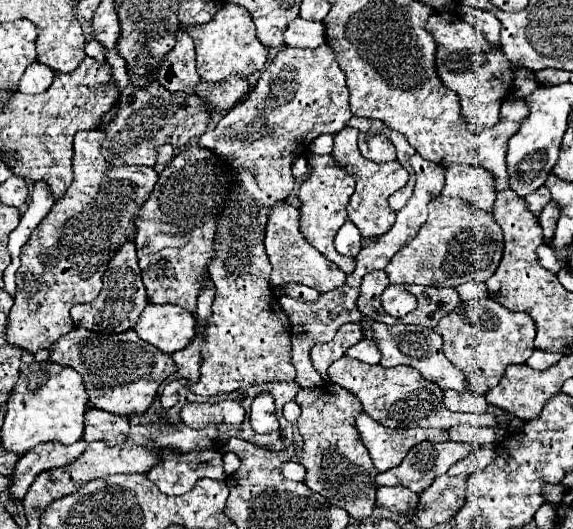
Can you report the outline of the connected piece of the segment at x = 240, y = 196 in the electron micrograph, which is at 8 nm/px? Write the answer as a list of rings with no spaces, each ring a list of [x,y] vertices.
[[[322,44],[318,48],[294,48],[294,46],[284,46],[276,58],[270,62],[268,68],[264,68],[260,72],[260,78],[256,82],[256,86],[252,88],[252,92],[246,96],[244,102],[240,102],[236,108],[232,108],[218,124],[214,130],[208,130],[200,136],[198,144],[208,148],[208,150],[214,150],[216,154],[220,154],[228,164],[230,164],[230,170],[234,170],[234,182],[232,182],[232,188],[228,192],[228,198],[226,198],[226,206],[218,218],[218,240],[216,240],[216,256],[214,256],[214,262],[210,262],[210,280],[214,282],[216,286],[216,298],[214,298],[214,304],[212,304],[212,318],[208,322],[208,328],[206,328],[206,344],[202,348],[202,368],[200,368],[200,382],[194,386],[194,392],[200,394],[200,396],[214,396],[214,394],[228,394],[232,390],[238,390],[238,388],[244,388],[244,386],[252,386],[252,384],[258,384],[258,382],[272,382],[272,380],[294,380],[296,376],[296,370],[290,362],[290,322],[286,318],[286,314],[282,312],[282,308],[278,306],[278,298],[270,292],[270,262],[268,262],[268,256],[266,256],[266,250],[264,250],[264,234],[266,234],[266,220],[268,220],[268,212],[270,212],[270,206],[278,200],[286,200],[288,194],[292,192],[294,188],[294,176],[290,172],[290,166],[292,162],[306,154],[308,152],[308,146],[312,144],[314,138],[318,138],[320,134],[338,134],[342,128],[346,128],[348,120],[352,118],[352,112],[350,112],[350,106],[348,106],[348,86],[346,86],[346,78],[344,78],[344,72],[338,68],[338,62],[334,58],[334,52],[328,44]]]

